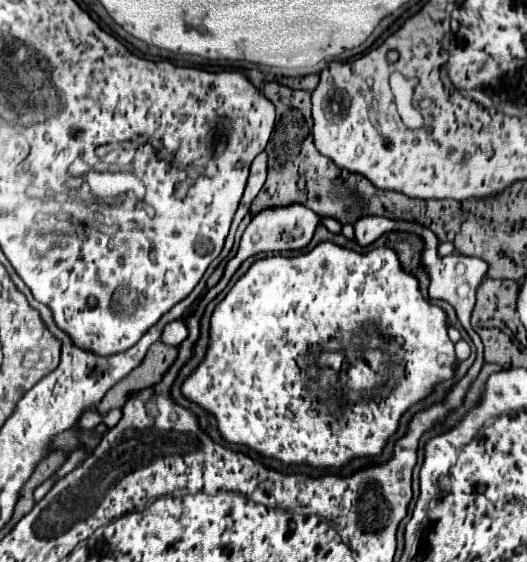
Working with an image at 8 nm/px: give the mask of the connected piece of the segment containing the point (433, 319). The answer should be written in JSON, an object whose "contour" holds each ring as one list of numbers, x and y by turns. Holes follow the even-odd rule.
{"contour":[[320,243,314,251,310,251,310,253,306,253,306,255,296,255,296,257,282,257,282,255,274,255,274,257,266,257,266,259,258,259,250,269,248,269,248,273,244,275,244,277,240,277,238,279,238,283,230,289,230,293,226,295,226,299,214,309,214,313,212,313,212,321,210,321,210,349,208,349,208,355,206,355,206,359,204,359,204,363,184,381,184,385,182,385,182,393,190,399,190,401,194,401,194,403,198,403,200,407,204,407,206,411,210,411,210,413,214,413,214,417,218,419,218,425,220,425,220,431,222,431,222,435,228,439,228,443,242,443,242,445,248,445,248,447,252,447,254,451,258,451,258,453,262,453,264,457,274,457,274,459,278,459,278,461,282,461,284,465,310,465,310,467,342,467,342,465,346,465,350,459,354,459,354,457,372,457,372,455,378,455,378,453,382,453,382,449,384,449,384,445,386,445,386,441,388,441,388,437,398,429,398,421,400,421,400,417,402,417,402,413,410,407,410,405,414,405,416,401,420,401,420,399,424,399,430,391,432,391,432,385,434,383,438,383,438,381,442,381,442,379,450,379,452,375,454,375,454,363,456,363,456,355,454,355,454,343,450,341,450,337,448,337,448,325,446,325,446,313,440,309,440,307,436,307,436,305,430,305,424,297,422,297,422,293,420,293,420,289,418,289,418,281,416,281,416,277,412,277,412,275,408,275,402,267,400,267,400,261,398,261,398,257,396,257,396,253,392,251,392,249,388,249,388,247,378,247,378,249,372,249,370,253,364,253,364,255,360,255,360,253,354,253,354,251,350,251,350,249,342,249,342,247,338,247,338,245,334,245,334,243],[358,295,384,295,384,299,386,299,386,319,374,319,374,315,370,315,368,317,368,311,364,309,364,307,360,307,360,299,358,299],[374,321,386,321,384,323,384,327,386,327,386,331,384,331,384,327,380,327,380,325,376,325,374,327],[340,331,344,331,344,333,348,333,348,335,364,335,364,337,380,337,384,343,392,343,394,347,396,347,396,355,392,353,392,349,394,347,390,347,390,345,382,345,380,349,370,349,366,343,354,343,354,341,342,341,342,335,340,335],[308,353,310,355,314,355,314,363,316,363,316,367,318,367,318,377,316,377,316,383,314,385,308,385],[390,357,394,357,394,365,402,365,402,369,404,369,404,373,400,375,400,377,394,377,394,383,390,383,390,379,392,379,392,375,390,375],[340,387,344,387,344,391,348,393,348,395,356,395,356,391,376,391,376,395,370,399,370,401,366,401,366,399,362,399,362,401,344,401,344,403,340,403,340,397,336,397,338,393,340,393]]}

